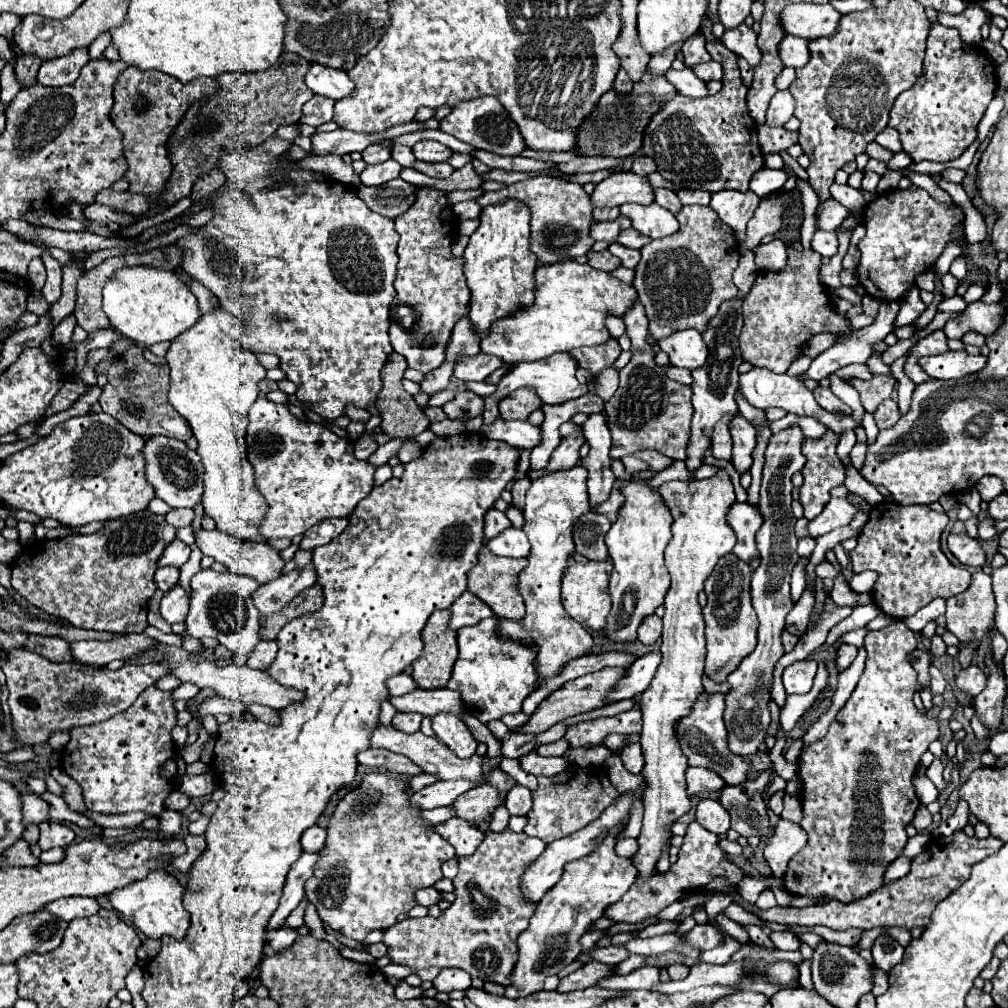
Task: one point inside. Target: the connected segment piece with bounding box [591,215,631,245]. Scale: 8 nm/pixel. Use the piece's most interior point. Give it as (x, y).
(609, 232)

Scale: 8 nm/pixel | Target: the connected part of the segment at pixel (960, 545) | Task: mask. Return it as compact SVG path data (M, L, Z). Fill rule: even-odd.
M949 535L949 551L965 567L983 567L987 561L981 543L969 535Z

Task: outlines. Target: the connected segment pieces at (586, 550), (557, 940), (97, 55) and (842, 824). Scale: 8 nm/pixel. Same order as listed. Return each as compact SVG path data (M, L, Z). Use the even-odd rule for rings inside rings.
M587 513L579 517L573 529L573 539L575 539L575 549L583 557L591 561L607 561L607 547L605 547L605 533L609 531L611 521L601 515L601 513Z
M623 827L611 831L595 853L577 859L575 863L567 863L561 881L543 895L529 927L519 933L519 959L511 971L511 985L505 987L505 997L517 999L541 991L547 975L557 975L565 965L577 959L581 953L579 937L587 931L589 923L599 919L611 903L619 901L629 891L637 871L631 859L619 857L613 849L615 837L621 831Z
M108 31L101 33L88 48L90 60L100 59L111 41L111 35Z
M903 621L891 623L879 631L869 631L865 635L865 671L853 695L831 723L829 733L821 741L809 745L799 757L799 777L803 779L801 827L809 833L809 843L789 861L785 873L789 893L813 897L823 895L843 903L861 899L883 885L881 877L885 867L895 861L907 845L909 837L905 825L911 823L913 813L919 807L911 777L915 775L915 767L929 743L939 737L937 721L913 705L917 671L909 663L909 653L915 645L915 633Z

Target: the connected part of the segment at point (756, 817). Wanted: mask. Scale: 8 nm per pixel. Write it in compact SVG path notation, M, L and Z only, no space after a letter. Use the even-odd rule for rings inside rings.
M769 775L747 779L747 783L741 783L739 787L725 787L719 797L721 805L731 815L731 829L735 829L741 837L769 839L773 835L765 801L767 783Z

